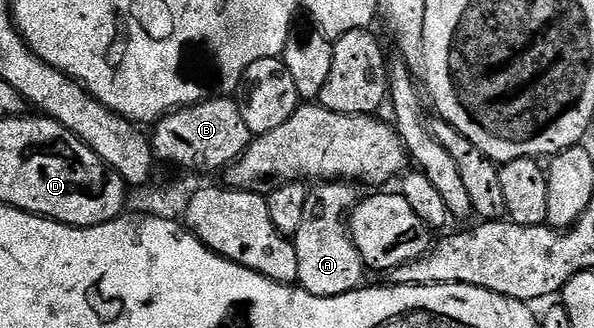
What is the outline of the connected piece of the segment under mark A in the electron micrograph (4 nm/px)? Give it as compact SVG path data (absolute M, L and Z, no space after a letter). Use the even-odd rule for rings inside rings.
M320 182L309 191L306 198L306 214L302 217L302 227L294 237L298 254L298 284L315 296L341 296L355 292L365 283L366 265L354 246L350 231L350 213L358 203L357 185L352 182Z

